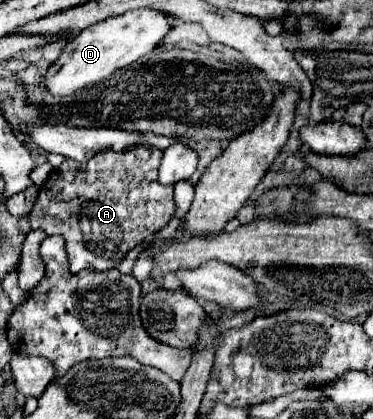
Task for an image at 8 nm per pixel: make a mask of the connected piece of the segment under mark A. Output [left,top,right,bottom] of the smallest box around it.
[30,143,176,273]

